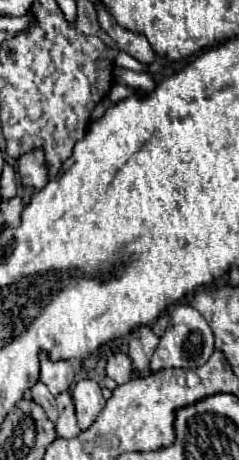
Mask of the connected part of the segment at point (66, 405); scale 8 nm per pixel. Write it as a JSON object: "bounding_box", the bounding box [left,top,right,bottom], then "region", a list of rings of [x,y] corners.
{"bounding_box":[55,392,81,438],"region":[[[61,392],[55,396],[57,400],[57,410],[59,410],[59,418],[55,422],[55,432],[61,438],[75,438],[81,430],[77,426],[77,418],[75,418],[75,406],[71,400],[69,392]]]}

